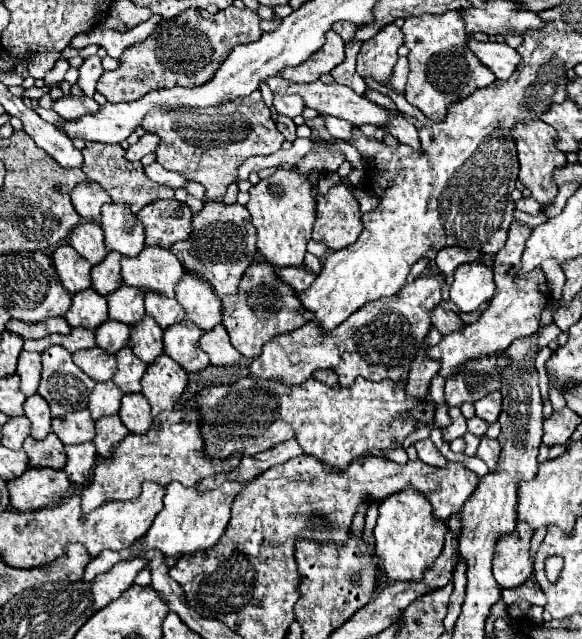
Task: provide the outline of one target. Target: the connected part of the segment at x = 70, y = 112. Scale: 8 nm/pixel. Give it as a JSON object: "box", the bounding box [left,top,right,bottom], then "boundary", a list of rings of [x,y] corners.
{"box":[53,96,99,120],"boundary":[[[63,96],[53,104],[53,110],[65,120],[79,120],[87,114],[99,112],[99,104],[89,96]]]}

